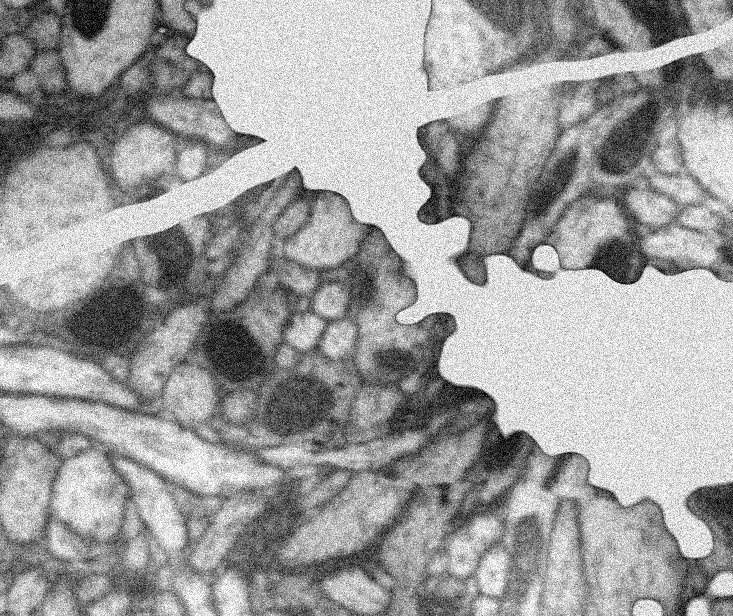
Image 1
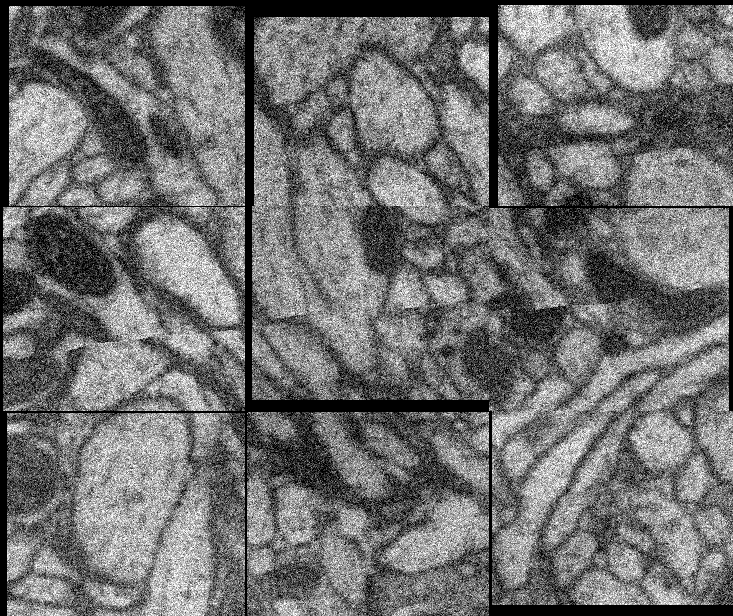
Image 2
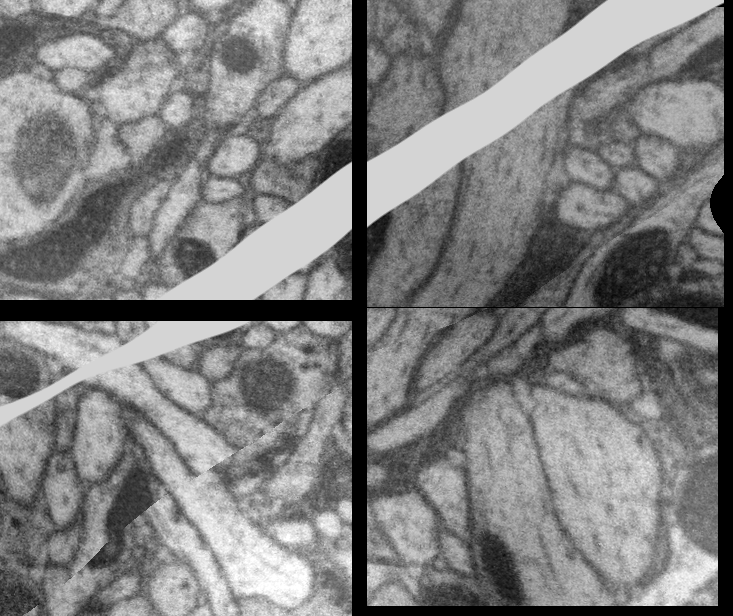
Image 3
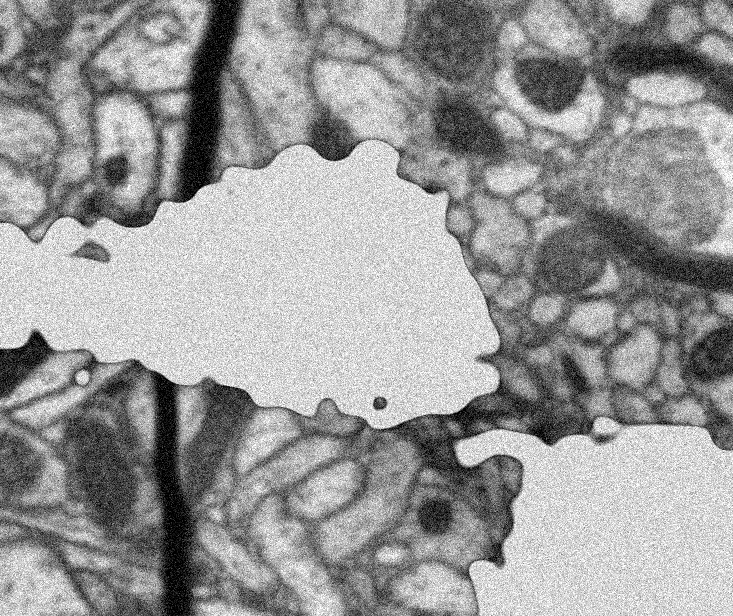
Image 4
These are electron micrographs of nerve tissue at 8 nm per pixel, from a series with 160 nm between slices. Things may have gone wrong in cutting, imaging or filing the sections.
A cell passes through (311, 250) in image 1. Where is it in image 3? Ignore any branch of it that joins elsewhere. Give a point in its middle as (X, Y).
(306, 123)

